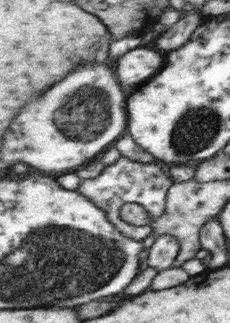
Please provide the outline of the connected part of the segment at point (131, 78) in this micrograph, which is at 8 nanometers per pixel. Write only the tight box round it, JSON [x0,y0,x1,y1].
[117,46,164,85]

